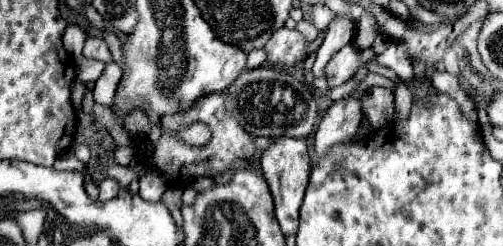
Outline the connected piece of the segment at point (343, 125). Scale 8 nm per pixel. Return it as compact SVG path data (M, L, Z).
M343 98L329 106L323 114L321 124L315 132L315 152L317 156L339 142L353 142L355 132L361 122L361 102L359 98Z

